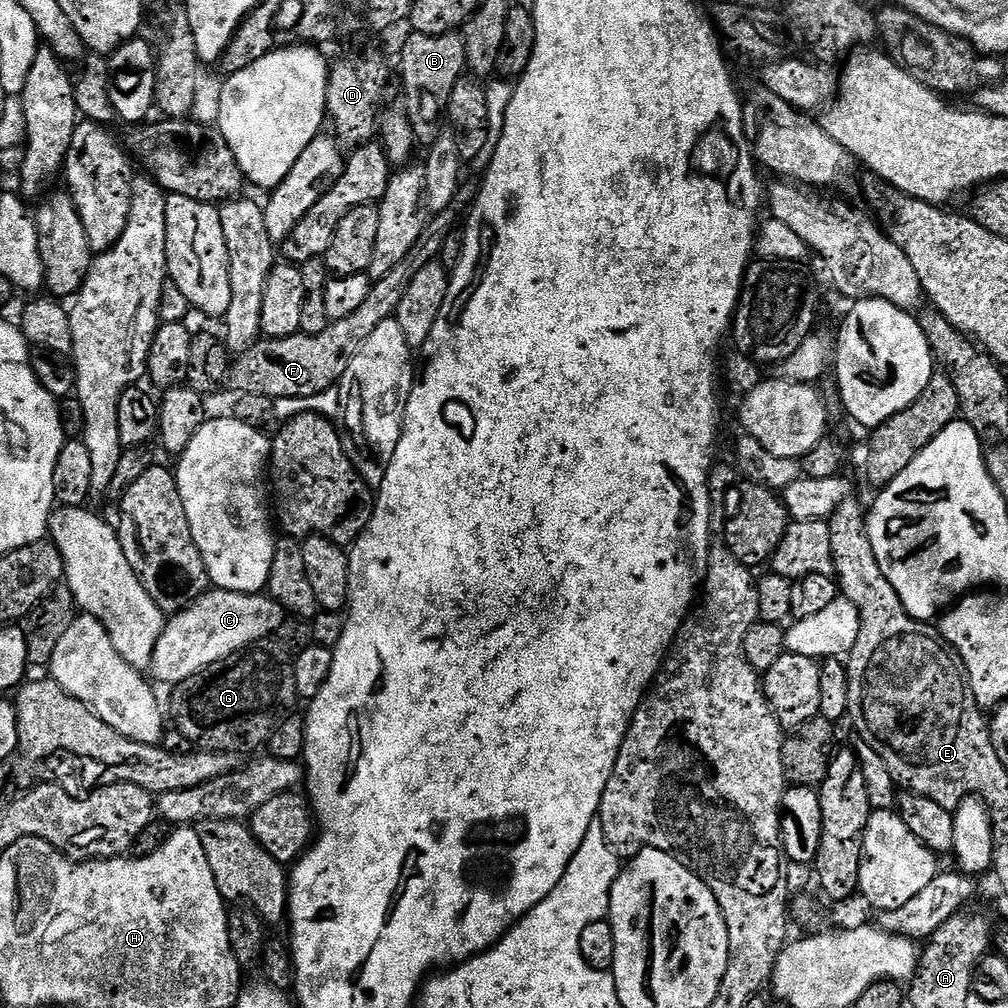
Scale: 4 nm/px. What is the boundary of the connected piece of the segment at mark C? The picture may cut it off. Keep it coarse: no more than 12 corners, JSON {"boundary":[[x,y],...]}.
{"boundary":[[209,590],[165,623],[151,675],[181,684],[271,637],[267,595]]}

